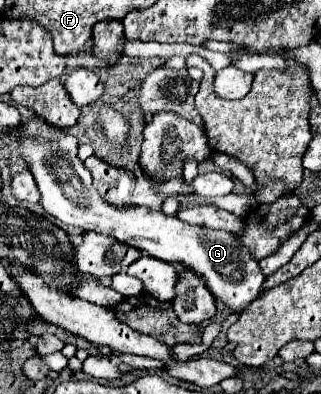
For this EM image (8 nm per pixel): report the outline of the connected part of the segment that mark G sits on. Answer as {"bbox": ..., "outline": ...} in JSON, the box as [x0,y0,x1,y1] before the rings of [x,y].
{"bbox":[17,117,265,313],"outline":[[[33,117],[29,123],[19,127],[17,137],[21,143],[21,155],[39,183],[41,203],[49,215],[65,225],[115,237],[119,243],[145,251],[155,259],[179,263],[191,269],[195,275],[205,279],[209,291],[219,295],[233,313],[241,313],[257,299],[265,275],[259,269],[259,261],[243,243],[237,241],[235,235],[221,229],[215,231],[209,227],[189,225],[179,217],[165,215],[163,211],[147,207],[115,207],[107,203],[97,189],[93,189],[91,175],[83,167],[83,161],[77,159],[77,139],[43,123],[39,117]]]}

